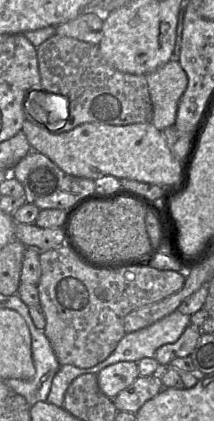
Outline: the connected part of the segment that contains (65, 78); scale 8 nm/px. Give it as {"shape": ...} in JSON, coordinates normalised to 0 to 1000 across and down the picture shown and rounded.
{"shape":[[[252,81],[243,88],[229,88],[220,95],[210,95],[192,107],[173,112],[173,140],[178,140],[178,159],[182,159],[182,173],[187,173],[187,200],[168,209],[168,214],[201,214],[234,221],[271,223],[304,228],[322,240],[322,276],[313,285],[280,285],[266,280],[243,280],[252,287],[271,287],[271,292],[257,299],[210,297],[210,292],[196,287],[196,278],[187,273],[173,273],[173,280],[164,280],[178,290],[201,292],[192,302],[215,306],[220,311],[248,316],[248,318],[280,318],[294,314],[327,311],[346,306],[350,302],[393,295],[393,292],[449,292],[449,295],[500,295],[500,297],[603,297],[603,295],[631,295],[631,292],[673,292],[673,290],[706,290],[715,278],[715,252],[701,235],[692,200],[682,192],[682,178],[631,178],[607,173],[584,173],[570,169],[556,169],[537,164],[528,157],[519,157],[477,133],[458,107],[421,105],[407,100],[388,100],[379,95],[304,88],[304,86],[276,86],[266,81]]]}

